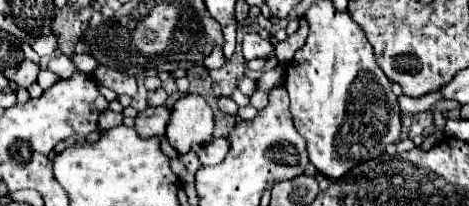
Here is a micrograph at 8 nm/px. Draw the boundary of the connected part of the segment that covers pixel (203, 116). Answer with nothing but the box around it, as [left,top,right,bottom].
[165,94,213,154]

